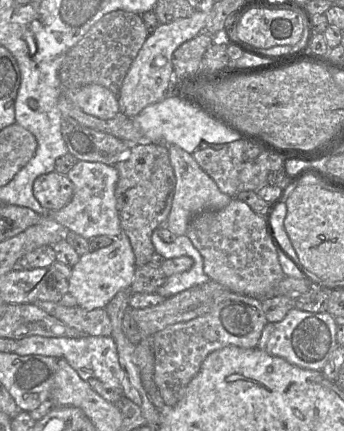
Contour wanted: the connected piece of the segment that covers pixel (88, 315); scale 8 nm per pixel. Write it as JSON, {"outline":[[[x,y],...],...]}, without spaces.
{"outline":[[[38,301],[33,303],[67,326],[75,328],[86,335],[111,336],[111,320],[105,308],[85,310],[78,306],[66,307],[58,302]]]}

